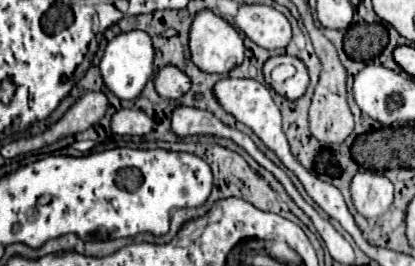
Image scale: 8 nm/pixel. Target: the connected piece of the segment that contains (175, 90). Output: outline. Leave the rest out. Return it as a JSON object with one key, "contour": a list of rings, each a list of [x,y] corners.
{"contour":[[[172,65],[160,69],[160,73],[154,79],[154,85],[156,85],[158,95],[164,99],[178,99],[190,89],[186,73],[182,73],[180,69],[176,69]]]}

